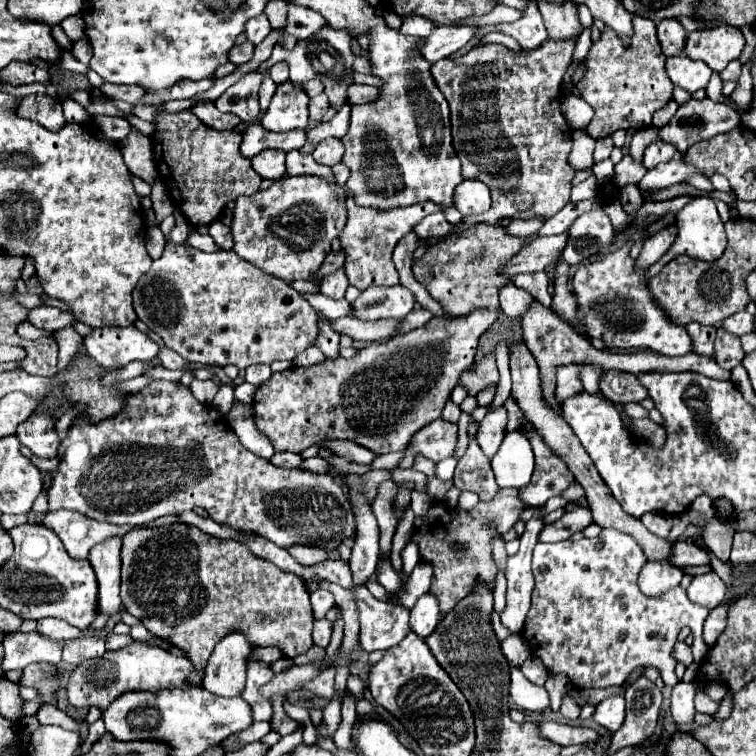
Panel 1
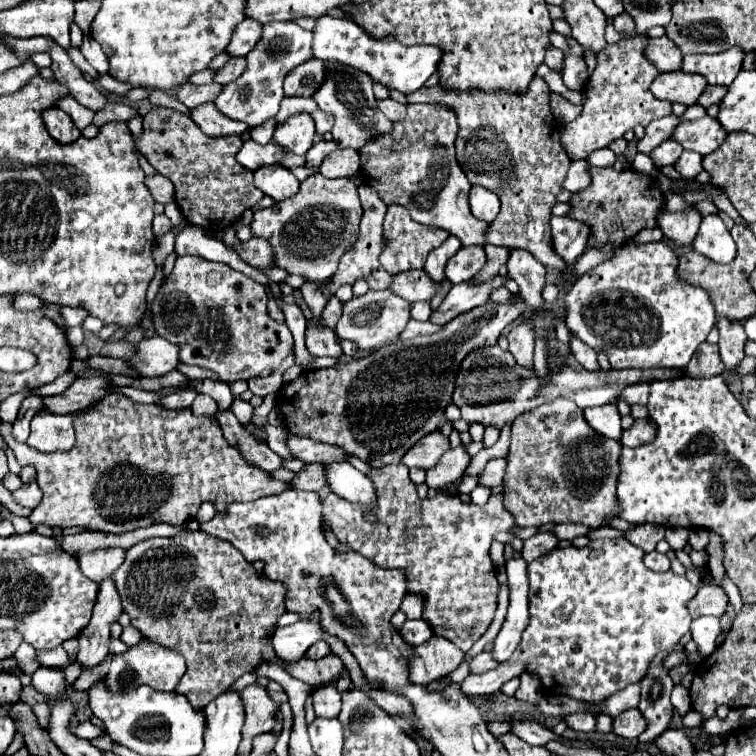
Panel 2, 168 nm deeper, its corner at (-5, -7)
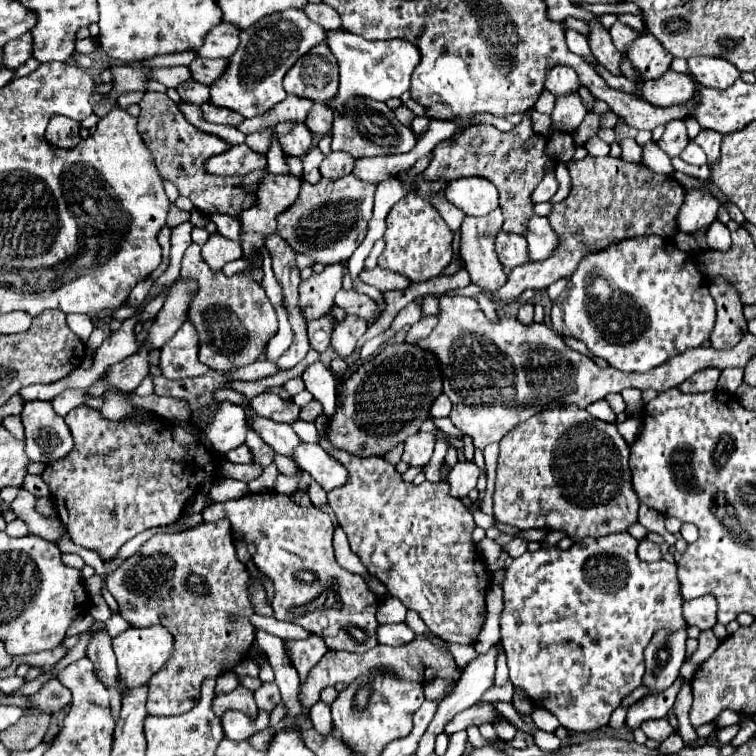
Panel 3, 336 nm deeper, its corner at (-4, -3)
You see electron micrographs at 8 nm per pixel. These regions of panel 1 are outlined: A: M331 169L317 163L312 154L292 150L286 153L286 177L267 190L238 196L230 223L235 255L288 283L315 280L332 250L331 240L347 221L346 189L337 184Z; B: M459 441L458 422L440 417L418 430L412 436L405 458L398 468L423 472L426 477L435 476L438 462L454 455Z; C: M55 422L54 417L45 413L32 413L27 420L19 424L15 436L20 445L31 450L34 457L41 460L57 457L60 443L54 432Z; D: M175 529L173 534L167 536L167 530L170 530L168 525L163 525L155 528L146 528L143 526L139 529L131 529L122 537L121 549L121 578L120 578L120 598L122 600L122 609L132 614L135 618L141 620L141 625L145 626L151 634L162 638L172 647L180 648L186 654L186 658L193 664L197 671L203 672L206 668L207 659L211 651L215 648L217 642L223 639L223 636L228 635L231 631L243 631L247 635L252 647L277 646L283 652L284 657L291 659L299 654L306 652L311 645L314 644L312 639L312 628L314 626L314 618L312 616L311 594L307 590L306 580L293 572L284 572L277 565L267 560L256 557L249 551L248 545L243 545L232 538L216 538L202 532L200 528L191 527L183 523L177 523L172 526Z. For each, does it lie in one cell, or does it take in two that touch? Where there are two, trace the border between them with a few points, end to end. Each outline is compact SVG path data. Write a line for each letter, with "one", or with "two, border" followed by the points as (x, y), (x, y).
A: two, border (286, 175), (318, 175), (345, 202)
B: two, border (436, 463), (420, 452), (413, 458), (411, 467)
C: one
D: one

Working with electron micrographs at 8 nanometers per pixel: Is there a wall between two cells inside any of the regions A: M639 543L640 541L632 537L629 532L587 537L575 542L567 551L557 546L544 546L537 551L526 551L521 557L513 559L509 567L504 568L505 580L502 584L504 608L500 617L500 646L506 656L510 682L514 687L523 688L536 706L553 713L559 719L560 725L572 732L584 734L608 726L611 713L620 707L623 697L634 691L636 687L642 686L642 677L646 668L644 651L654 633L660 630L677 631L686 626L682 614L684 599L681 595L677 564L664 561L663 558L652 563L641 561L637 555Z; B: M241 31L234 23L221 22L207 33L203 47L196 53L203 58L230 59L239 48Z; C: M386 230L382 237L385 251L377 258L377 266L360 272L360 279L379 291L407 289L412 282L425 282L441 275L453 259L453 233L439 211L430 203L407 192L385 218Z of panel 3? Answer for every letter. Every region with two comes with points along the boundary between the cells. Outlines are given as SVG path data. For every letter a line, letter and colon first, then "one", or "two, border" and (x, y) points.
A: one
B: one
C: two, border (377, 266), (404, 274), (412, 281)

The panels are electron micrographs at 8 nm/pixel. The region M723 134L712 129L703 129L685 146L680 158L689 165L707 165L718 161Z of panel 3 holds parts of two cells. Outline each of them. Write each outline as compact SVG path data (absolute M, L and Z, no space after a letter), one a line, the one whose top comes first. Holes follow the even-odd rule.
M703 129L699 132L697 137L693 137L690 142L699 145L699 147L704 151L708 163L713 164L719 159L723 136L724 135L718 133L718 131Z
M689 142L688 145L685 146L685 149L683 149L683 152L680 153L680 158L685 161L685 163L688 163L689 165L707 165L708 160L707 157L696 143Z

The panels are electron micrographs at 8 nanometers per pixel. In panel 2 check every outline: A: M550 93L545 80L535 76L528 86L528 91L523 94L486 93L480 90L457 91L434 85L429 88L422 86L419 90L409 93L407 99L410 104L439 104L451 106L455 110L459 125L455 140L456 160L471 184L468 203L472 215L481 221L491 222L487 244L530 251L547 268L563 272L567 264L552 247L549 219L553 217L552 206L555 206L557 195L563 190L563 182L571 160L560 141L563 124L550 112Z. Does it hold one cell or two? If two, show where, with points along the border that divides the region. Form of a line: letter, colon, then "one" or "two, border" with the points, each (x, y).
A: two, border (471, 185), (480, 184), (489, 188), (499, 199), (499, 211), (491, 222)

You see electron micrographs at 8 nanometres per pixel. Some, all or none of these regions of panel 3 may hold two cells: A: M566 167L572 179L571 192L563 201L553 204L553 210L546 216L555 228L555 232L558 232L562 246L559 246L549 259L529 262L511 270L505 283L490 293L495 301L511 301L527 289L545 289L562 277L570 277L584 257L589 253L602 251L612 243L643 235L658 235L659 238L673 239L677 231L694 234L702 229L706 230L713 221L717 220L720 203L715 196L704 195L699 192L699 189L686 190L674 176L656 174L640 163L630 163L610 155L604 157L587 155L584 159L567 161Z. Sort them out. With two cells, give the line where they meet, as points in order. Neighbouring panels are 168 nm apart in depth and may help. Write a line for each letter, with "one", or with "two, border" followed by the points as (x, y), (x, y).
A: two, border (686, 190), (675, 215), (675, 226), (678, 230)

